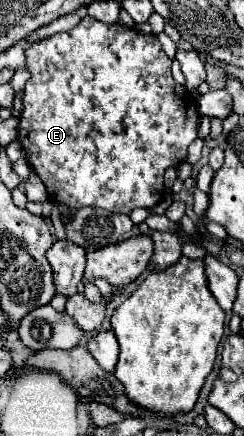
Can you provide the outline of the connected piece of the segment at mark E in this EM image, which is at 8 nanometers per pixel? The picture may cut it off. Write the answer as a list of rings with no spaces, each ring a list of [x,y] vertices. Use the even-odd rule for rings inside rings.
[[[85,16],[79,22],[79,26],[75,26],[71,32],[49,36],[47,40],[41,40],[41,42],[33,44],[31,48],[27,48],[25,60],[27,60],[25,70],[31,74],[31,78],[27,80],[25,90],[23,90],[23,112],[21,112],[21,120],[19,120],[19,142],[23,146],[23,152],[29,160],[29,164],[33,166],[35,174],[47,186],[49,198],[53,202],[67,204],[71,210],[79,210],[81,206],[91,206],[91,208],[105,208],[105,210],[123,212],[123,214],[129,214],[135,208],[153,208],[157,202],[161,202],[163,190],[165,190],[163,188],[163,174],[165,174],[167,168],[181,166],[187,160],[187,148],[199,136],[201,116],[199,116],[199,112],[195,112],[195,100],[191,98],[187,88],[177,84],[171,78],[171,60],[163,52],[157,36],[153,36],[153,34],[141,36],[133,28],[125,28],[121,24],[103,24],[103,22],[99,22],[91,16]]]

